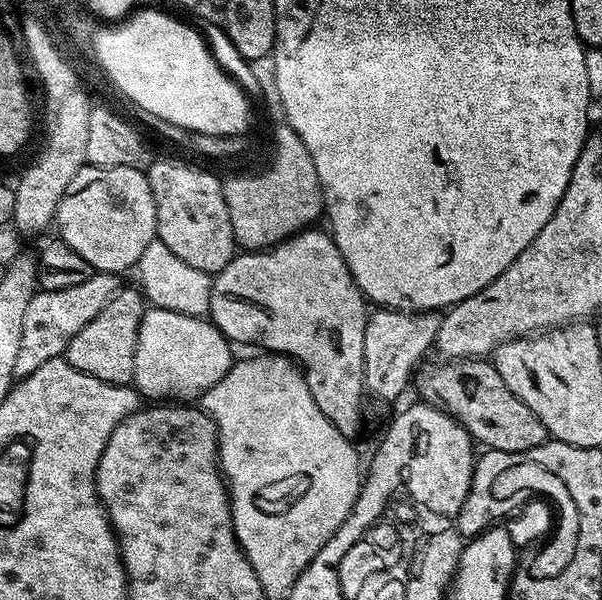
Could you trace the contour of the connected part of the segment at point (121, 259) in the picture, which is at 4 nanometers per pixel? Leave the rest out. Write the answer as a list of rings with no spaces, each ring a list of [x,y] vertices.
[[[85,164],[84,168],[70,179],[66,191],[56,208],[55,228],[58,236],[97,273],[123,274],[123,269],[131,270],[142,259],[142,251],[146,251],[146,243],[156,237],[156,208],[150,191],[150,183],[143,172],[139,173],[136,165],[122,167],[106,167],[99,169],[96,165]]]

